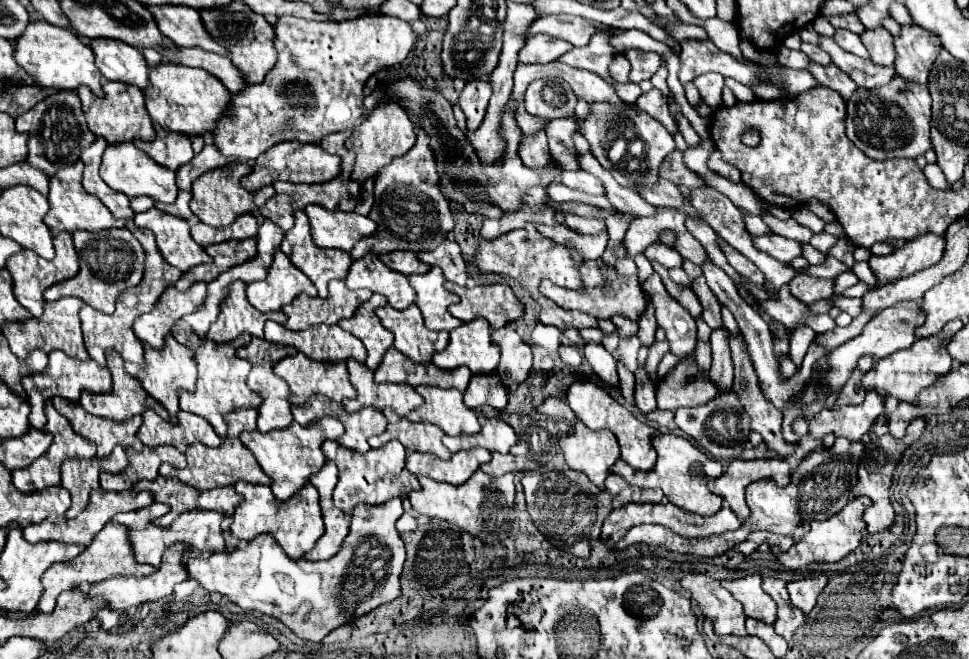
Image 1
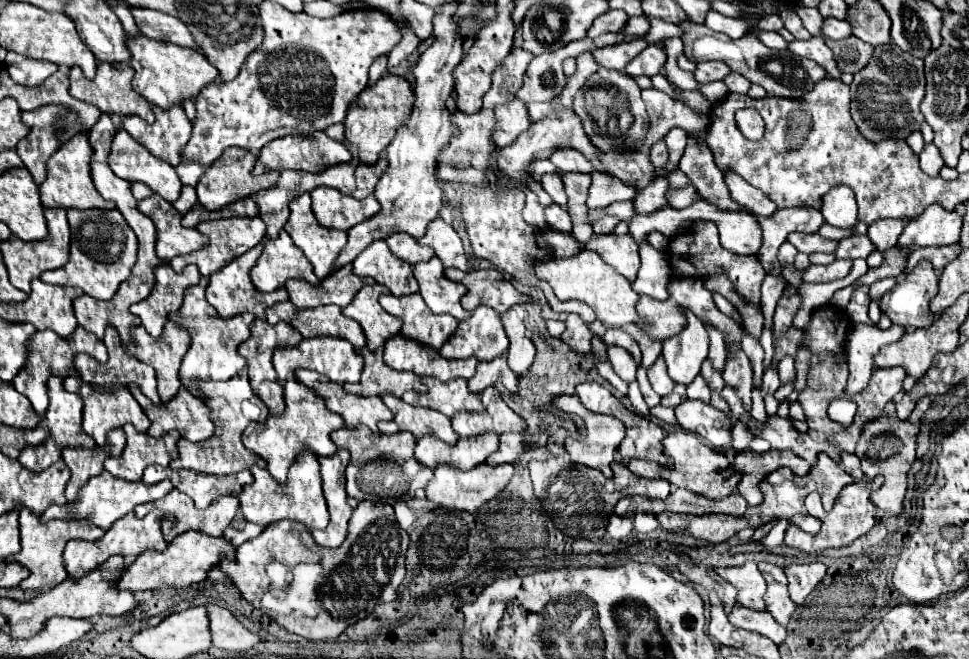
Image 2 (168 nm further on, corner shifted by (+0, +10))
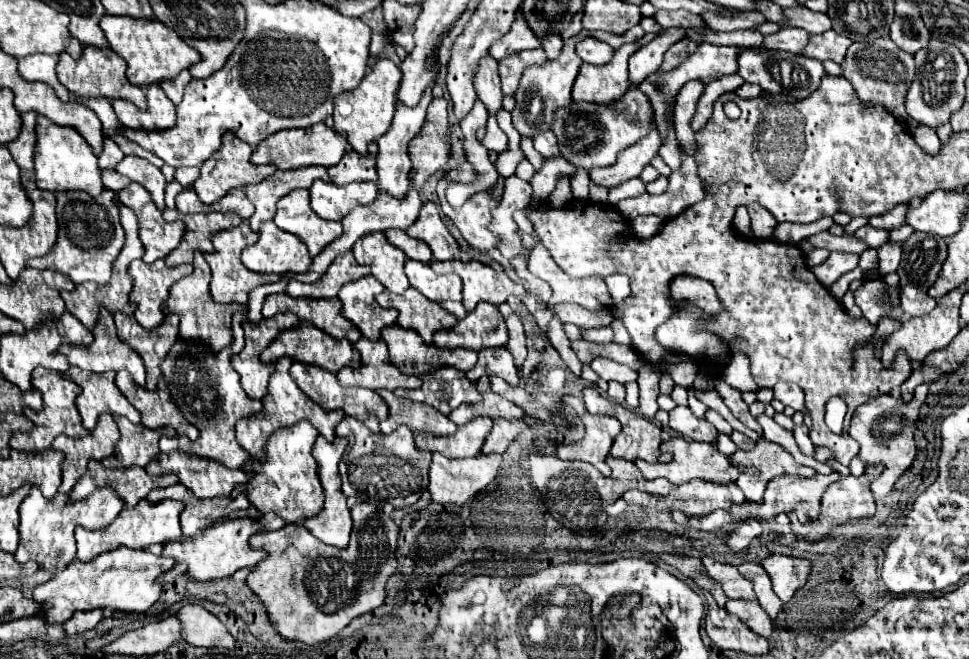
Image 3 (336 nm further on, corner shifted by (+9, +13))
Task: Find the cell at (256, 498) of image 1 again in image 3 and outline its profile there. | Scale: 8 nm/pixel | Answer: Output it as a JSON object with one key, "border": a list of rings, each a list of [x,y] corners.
{"border":[[[299,422],[285,430],[277,430],[269,438],[269,462],[259,462],[253,478],[247,482],[245,494],[251,504],[261,512],[275,512],[287,522],[301,522],[303,518],[315,516],[323,508],[323,488],[317,480],[317,460],[313,458],[313,444],[317,430],[309,422]]]}

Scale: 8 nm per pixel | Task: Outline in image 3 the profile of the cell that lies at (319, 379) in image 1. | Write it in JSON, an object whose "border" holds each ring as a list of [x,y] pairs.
{"border":[[[299,322],[299,326],[291,328],[291,330],[283,330],[261,354],[261,362],[263,364],[275,364],[281,356],[291,356],[297,362],[305,362],[305,364],[315,364],[327,372],[337,374],[341,368],[345,366],[359,366],[359,354],[353,348],[353,344],[345,338],[337,340],[329,334],[325,334],[323,330],[317,330],[317,326],[309,324],[309,322]]]}

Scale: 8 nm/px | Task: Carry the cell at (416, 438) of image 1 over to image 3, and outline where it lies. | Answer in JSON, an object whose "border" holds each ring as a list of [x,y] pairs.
{"border":[[[379,390],[379,394],[389,406],[389,418],[381,422],[383,434],[391,434],[401,424],[409,426],[413,432],[423,430],[435,436],[449,436],[457,430],[457,426],[433,406],[425,406],[421,402],[399,398],[397,394],[389,390]]]}

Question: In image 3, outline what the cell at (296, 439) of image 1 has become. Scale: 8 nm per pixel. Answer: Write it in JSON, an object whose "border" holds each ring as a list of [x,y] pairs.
{"border":[[[279,358],[277,360],[277,366],[275,366],[275,372],[271,374],[269,378],[269,388],[267,388],[267,394],[263,398],[263,410],[249,416],[249,418],[241,418],[237,422],[237,442],[253,456],[261,456],[263,454],[263,448],[265,448],[265,442],[267,438],[279,430],[279,428],[285,428],[285,426],[291,426],[295,422],[301,422],[301,420],[309,420],[317,430],[319,434],[323,434],[329,442],[335,440],[335,426],[337,422],[341,422],[343,414],[341,410],[323,410],[321,406],[317,406],[317,402],[313,402],[303,390],[299,390],[299,386],[295,384],[295,380],[291,378],[289,374],[289,366],[291,366],[291,358]]]}

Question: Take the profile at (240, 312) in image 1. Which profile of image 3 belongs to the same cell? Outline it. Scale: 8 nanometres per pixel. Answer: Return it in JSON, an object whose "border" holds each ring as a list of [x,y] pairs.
{"border":[[[243,220],[241,226],[235,226],[235,228],[229,228],[229,230],[221,230],[213,236],[213,248],[215,252],[211,254],[205,254],[205,260],[209,262],[211,266],[211,272],[213,272],[213,280],[211,280],[211,296],[215,302],[223,302],[223,304],[229,304],[229,302],[239,302],[239,304],[247,304],[247,296],[249,292],[259,286],[259,284],[271,284],[271,282],[277,282],[279,276],[273,276],[273,274],[253,274],[251,270],[245,270],[245,264],[241,262],[241,252],[245,246],[251,246],[253,242],[257,242],[257,232],[253,232],[249,228],[249,222]]]}

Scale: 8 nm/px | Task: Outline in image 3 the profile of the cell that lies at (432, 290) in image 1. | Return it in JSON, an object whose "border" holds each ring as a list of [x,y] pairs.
{"border":[[[417,260],[405,262],[405,274],[415,290],[425,294],[433,302],[445,306],[459,320],[467,316],[461,296],[461,278],[457,274],[435,274],[429,264]]]}

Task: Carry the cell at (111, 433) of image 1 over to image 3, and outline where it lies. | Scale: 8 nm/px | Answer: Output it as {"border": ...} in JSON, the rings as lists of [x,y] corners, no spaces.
{"border":[[[71,366],[67,370],[67,376],[83,388],[83,392],[77,396],[75,404],[77,404],[77,410],[81,414],[87,430],[95,428],[95,422],[103,412],[121,414],[121,416],[129,418],[131,422],[141,424],[139,412],[129,404],[129,400],[115,386],[115,372],[93,374],[93,372],[81,370],[77,366]]]}

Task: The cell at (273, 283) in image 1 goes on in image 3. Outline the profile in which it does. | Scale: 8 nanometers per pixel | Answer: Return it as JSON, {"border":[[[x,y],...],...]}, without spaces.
{"border":[[[263,222],[259,228],[259,242],[245,248],[243,264],[261,274],[303,274],[311,266],[307,246],[289,232],[283,232],[275,222]]]}

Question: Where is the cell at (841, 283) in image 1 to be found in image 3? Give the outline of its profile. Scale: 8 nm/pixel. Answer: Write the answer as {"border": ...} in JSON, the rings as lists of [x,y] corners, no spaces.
{"border":[[[869,248],[861,254],[861,262],[859,262],[861,270],[867,273],[867,279],[881,278],[881,272],[879,272],[879,258],[877,258],[877,250]]]}

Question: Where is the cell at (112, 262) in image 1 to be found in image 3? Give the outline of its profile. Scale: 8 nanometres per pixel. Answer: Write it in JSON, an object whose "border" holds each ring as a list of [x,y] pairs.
{"border":[[[103,190],[99,196],[91,196],[85,192],[69,192],[69,194],[55,194],[57,196],[57,222],[59,234],[53,250],[35,262],[27,262],[27,266],[37,270],[57,270],[69,276],[75,284],[93,280],[99,284],[109,282],[111,278],[111,264],[121,252],[125,242],[125,232],[119,220],[119,206],[117,206],[117,192]]]}

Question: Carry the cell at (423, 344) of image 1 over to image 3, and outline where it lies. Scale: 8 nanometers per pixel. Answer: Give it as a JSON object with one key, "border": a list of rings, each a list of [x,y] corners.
{"border":[[[407,288],[403,294],[383,292],[377,296],[377,302],[383,308],[397,308],[397,322],[405,328],[421,334],[423,342],[433,342],[433,334],[443,328],[451,328],[457,324],[457,316],[449,314],[441,304],[425,298],[415,288]]]}

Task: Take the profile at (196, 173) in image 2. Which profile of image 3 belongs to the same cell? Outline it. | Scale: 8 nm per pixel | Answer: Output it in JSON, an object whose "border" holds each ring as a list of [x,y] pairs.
{"border":[[[177,168],[175,172],[175,180],[181,184],[181,186],[191,186],[199,176],[199,168]]]}

